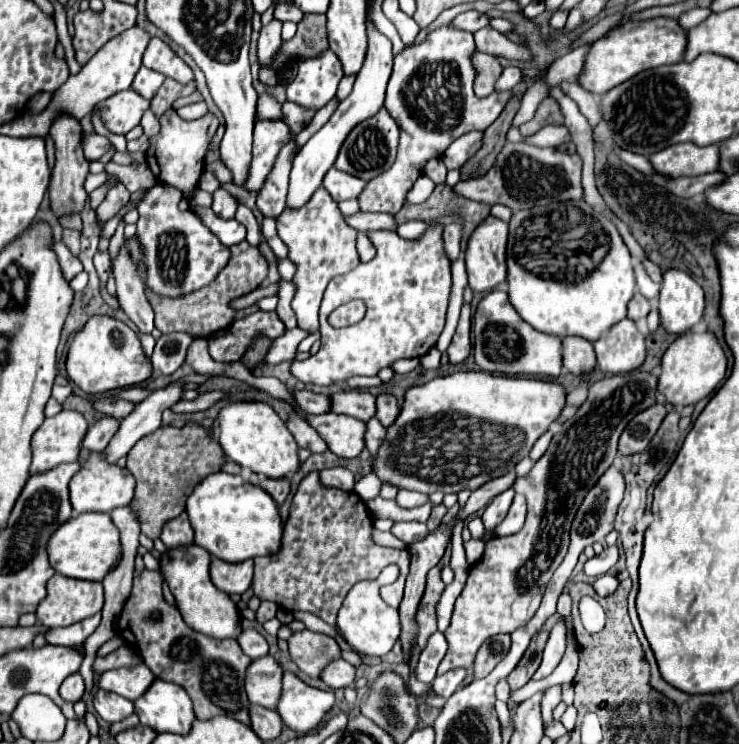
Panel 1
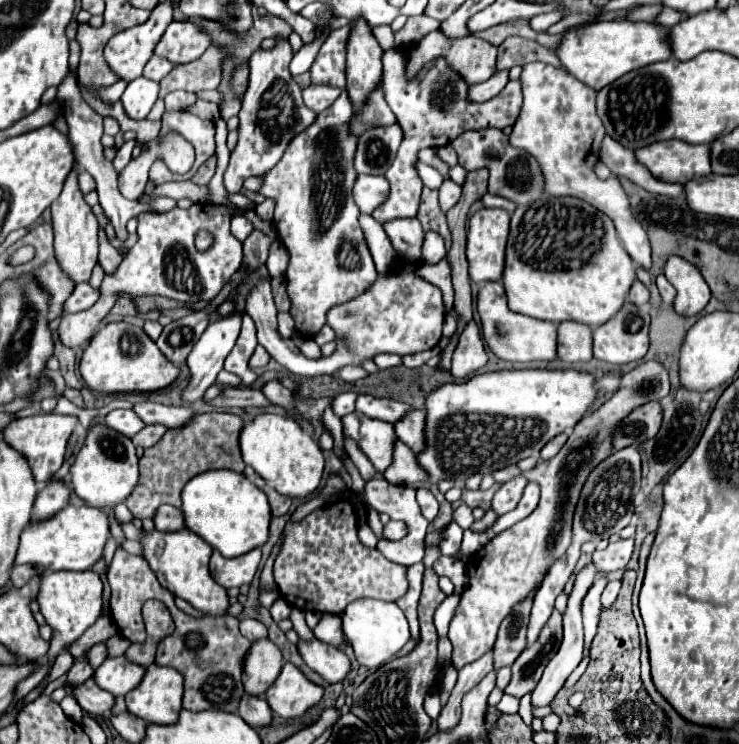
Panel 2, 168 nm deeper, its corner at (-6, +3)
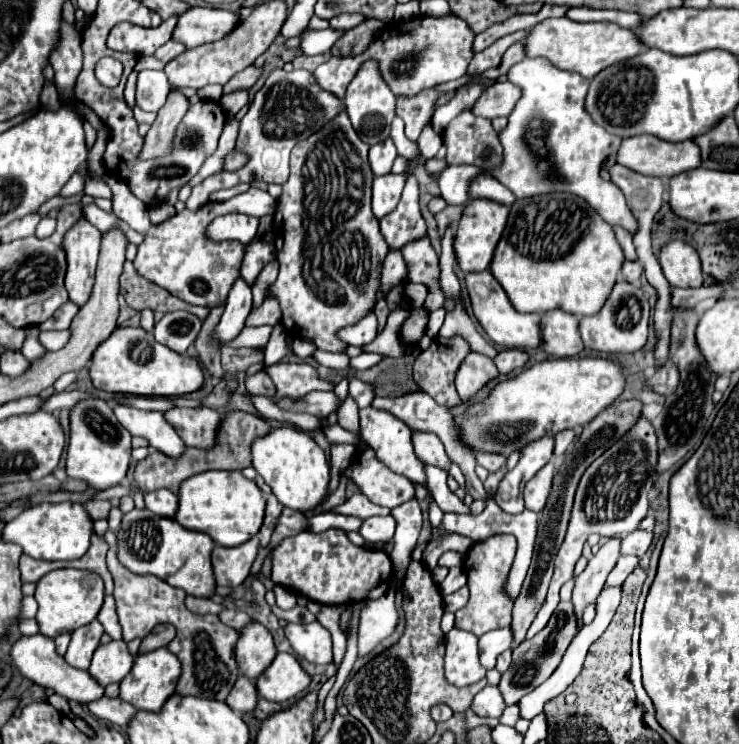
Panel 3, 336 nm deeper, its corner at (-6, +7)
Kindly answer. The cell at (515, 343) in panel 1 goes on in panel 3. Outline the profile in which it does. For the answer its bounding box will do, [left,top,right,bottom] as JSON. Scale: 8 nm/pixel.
[467,270,541,350]

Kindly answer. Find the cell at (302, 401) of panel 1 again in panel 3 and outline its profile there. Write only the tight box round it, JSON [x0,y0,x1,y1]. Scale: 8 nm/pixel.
[349,378,373,408]

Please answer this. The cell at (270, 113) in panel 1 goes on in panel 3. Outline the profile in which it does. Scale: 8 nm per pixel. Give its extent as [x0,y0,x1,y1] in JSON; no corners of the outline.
[185,68,345,210]

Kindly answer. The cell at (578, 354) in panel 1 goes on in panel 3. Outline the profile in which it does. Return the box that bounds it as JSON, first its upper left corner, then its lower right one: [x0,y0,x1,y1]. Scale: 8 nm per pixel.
[543,310,583,358]

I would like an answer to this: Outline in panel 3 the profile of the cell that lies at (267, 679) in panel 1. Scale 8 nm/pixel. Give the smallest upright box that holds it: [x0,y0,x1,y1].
[235,622,277,680]

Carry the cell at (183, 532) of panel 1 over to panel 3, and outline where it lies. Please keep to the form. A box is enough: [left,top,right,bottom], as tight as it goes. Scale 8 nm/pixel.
[145,490,177,518]

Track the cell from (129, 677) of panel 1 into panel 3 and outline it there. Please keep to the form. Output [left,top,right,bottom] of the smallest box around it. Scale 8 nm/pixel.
[89,640,135,686]

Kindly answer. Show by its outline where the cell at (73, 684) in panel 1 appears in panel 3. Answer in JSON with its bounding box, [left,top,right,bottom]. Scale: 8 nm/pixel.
[65,620,103,670]

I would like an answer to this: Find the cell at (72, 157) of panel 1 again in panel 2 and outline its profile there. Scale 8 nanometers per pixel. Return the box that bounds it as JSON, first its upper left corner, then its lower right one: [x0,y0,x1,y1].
[51,170,99,284]

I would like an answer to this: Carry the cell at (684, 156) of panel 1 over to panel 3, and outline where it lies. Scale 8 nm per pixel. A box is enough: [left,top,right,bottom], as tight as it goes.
[617,134,701,178]

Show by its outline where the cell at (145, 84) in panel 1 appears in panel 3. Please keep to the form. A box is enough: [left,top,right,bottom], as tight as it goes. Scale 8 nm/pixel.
[155,40,185,64]

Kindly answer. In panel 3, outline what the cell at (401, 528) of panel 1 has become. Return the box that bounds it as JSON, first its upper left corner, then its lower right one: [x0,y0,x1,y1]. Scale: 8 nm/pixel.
[359,514,395,544]

